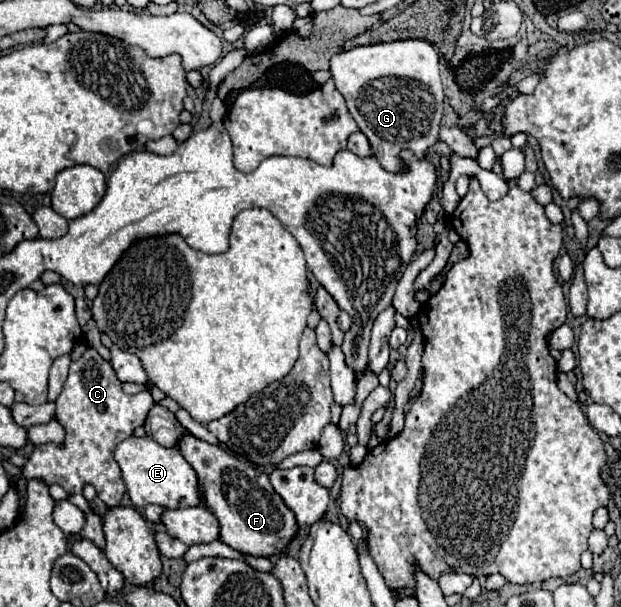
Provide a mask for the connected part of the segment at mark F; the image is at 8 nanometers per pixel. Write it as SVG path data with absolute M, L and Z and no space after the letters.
M185 435L181 439L179 451L199 477L205 505L219 519L223 543L253 557L273 557L285 551L285 547L297 535L299 525L293 511L271 487L265 471L193 435Z

